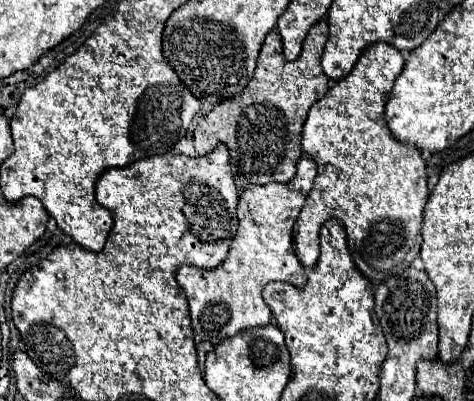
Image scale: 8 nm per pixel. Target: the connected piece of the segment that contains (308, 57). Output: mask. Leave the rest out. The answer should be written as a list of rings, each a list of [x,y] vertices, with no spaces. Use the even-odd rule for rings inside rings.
[[[320,20],[310,28],[300,56],[294,62],[286,62],[282,56],[282,40],[278,32],[272,30],[262,44],[258,66],[248,86],[198,120],[194,130],[196,154],[206,156],[218,144],[226,144],[230,160],[236,164],[236,172],[246,184],[288,184],[294,178],[296,162],[302,156],[300,140],[306,114],[330,88],[330,80],[320,66],[326,40],[328,24],[326,20]]]

